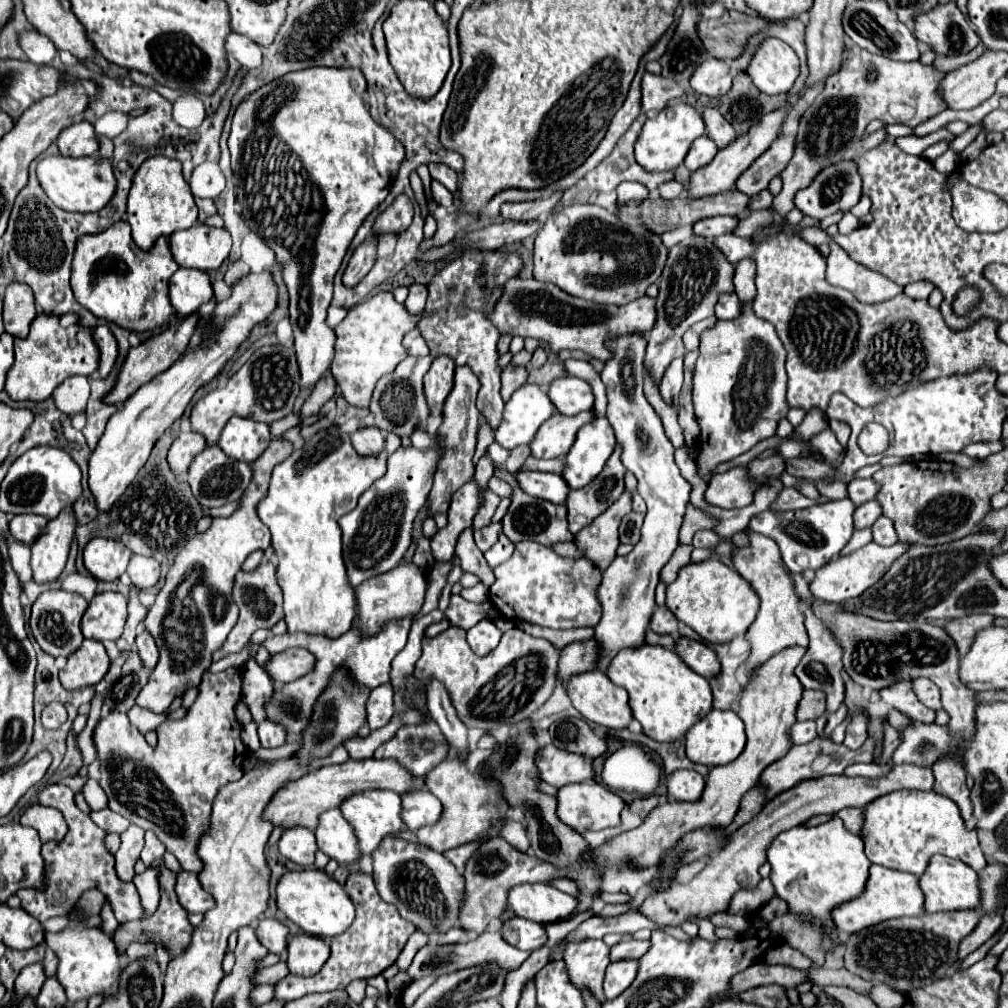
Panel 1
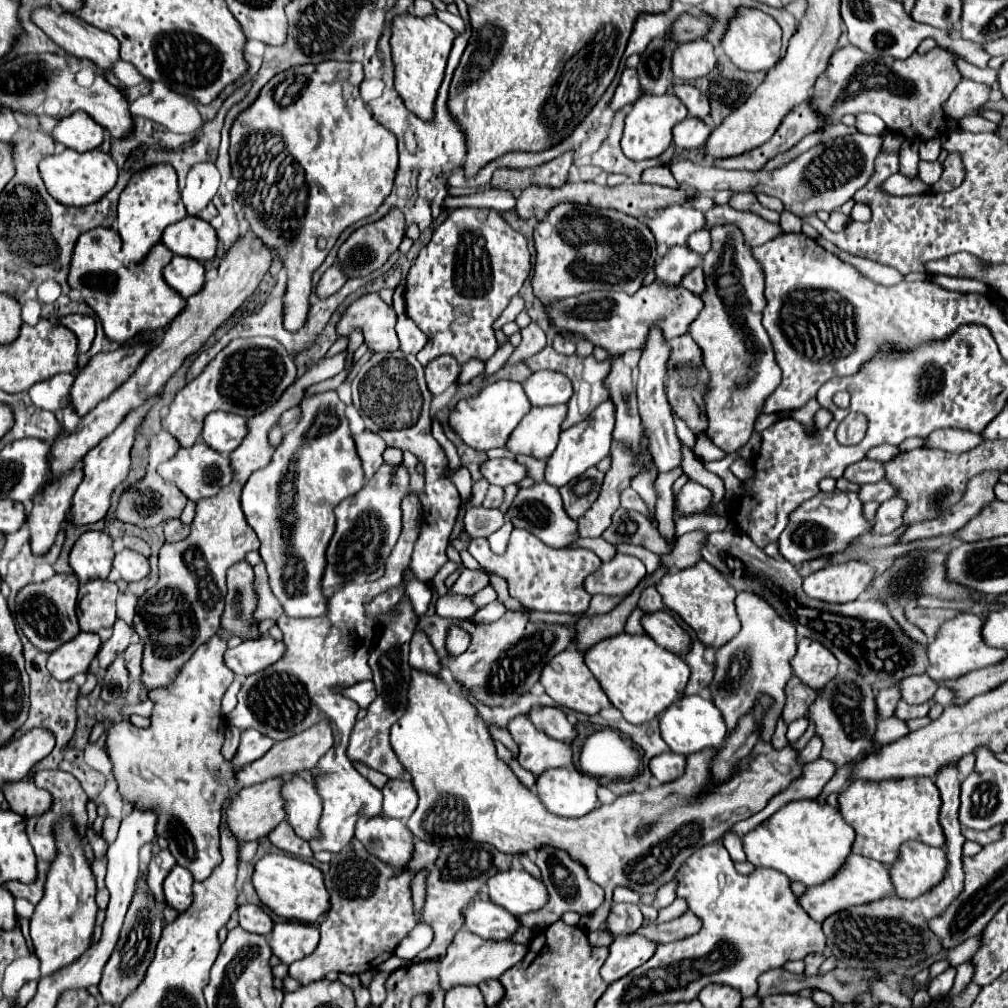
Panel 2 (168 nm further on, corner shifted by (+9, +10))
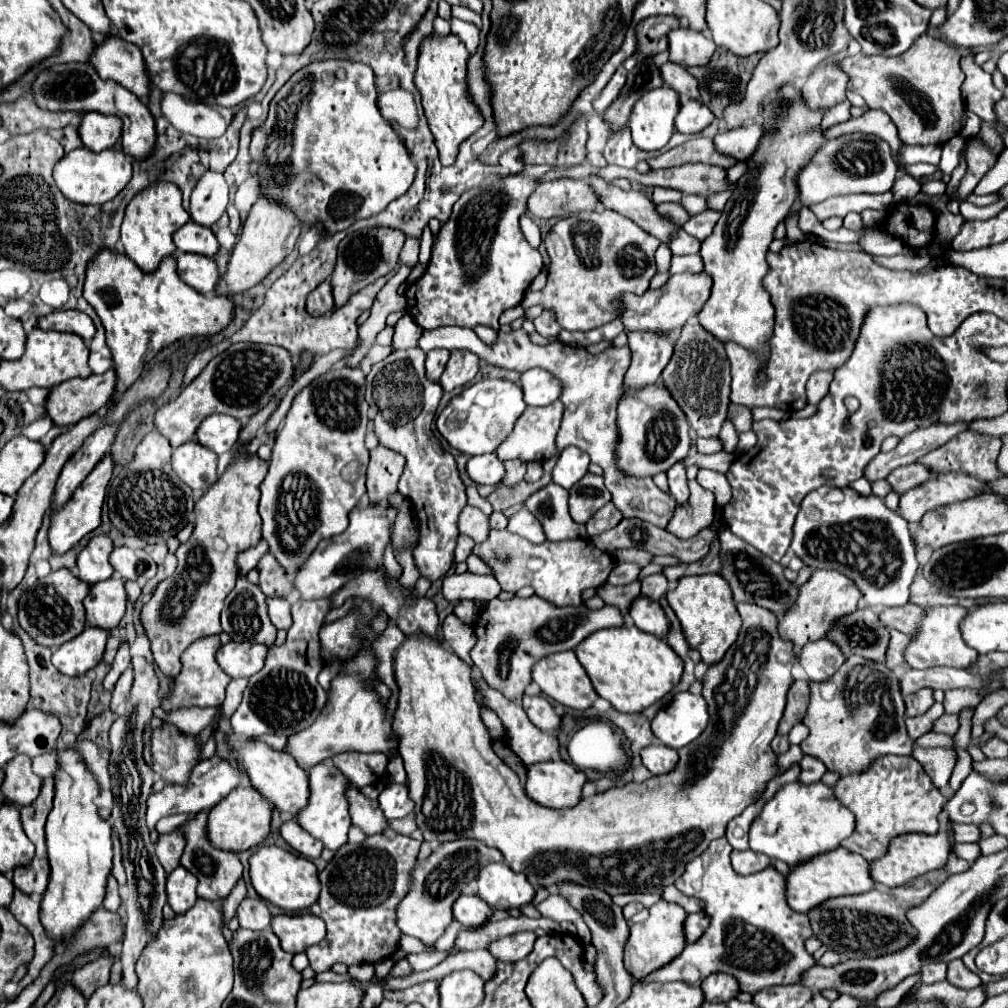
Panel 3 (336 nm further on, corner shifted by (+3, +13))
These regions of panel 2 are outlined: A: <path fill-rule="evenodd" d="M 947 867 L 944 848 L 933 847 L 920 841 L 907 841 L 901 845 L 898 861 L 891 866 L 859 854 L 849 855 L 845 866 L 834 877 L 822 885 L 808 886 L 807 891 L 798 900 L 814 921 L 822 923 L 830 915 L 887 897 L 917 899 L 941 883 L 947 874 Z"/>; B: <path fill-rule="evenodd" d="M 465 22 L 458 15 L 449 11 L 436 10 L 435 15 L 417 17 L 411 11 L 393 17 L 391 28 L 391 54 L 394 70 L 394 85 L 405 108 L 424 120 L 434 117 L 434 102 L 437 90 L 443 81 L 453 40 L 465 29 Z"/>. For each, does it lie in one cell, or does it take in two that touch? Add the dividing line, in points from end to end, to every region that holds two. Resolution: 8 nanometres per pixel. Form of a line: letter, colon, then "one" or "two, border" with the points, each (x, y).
A: two, border (890, 866), (888, 868), (889, 875), (896, 895)
B: two, border (434, 15), (445, 22), (456, 33)

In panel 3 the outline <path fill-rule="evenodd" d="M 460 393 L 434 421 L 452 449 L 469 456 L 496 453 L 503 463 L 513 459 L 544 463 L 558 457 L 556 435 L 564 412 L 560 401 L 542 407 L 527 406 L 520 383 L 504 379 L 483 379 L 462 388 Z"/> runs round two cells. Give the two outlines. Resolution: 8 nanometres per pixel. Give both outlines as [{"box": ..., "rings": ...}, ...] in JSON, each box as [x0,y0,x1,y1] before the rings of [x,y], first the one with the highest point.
[{"box":[434,379,527,456],"rings":[[[483,379],[462,388],[460,393],[436,416],[434,423],[437,430],[452,449],[469,456],[496,453],[496,448],[513,431],[514,424],[527,407],[520,383],[504,379]]]},{"box":[496,401,564,463],"rings":[[[560,401],[542,407],[527,406],[523,415],[514,424],[513,431],[496,448],[497,458],[500,458],[503,463],[506,460],[513,459],[524,463],[544,463],[550,458],[558,457],[556,435],[562,421],[563,412],[564,406]]]}]

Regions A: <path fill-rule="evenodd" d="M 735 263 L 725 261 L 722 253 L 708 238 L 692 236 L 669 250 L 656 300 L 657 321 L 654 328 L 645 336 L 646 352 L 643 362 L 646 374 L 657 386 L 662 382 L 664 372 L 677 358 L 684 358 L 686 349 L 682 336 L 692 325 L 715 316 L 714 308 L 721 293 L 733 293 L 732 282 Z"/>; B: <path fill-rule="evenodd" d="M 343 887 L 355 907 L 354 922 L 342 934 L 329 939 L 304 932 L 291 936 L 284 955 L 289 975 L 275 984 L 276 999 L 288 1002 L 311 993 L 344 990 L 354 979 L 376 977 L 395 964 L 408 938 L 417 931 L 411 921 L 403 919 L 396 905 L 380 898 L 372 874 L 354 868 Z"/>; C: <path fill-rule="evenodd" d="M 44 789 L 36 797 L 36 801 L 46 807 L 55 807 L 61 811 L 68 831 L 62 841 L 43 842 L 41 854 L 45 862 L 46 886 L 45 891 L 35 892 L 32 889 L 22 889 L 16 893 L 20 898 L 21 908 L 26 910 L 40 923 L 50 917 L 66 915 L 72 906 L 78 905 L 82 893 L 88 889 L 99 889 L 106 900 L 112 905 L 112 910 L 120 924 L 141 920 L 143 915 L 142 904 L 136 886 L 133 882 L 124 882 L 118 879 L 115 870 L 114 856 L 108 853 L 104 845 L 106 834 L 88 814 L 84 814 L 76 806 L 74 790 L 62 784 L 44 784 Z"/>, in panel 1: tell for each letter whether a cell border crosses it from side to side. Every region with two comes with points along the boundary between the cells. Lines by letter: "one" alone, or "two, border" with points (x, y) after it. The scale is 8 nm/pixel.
A: one
B: two, border (328, 939), (329, 955), (318, 972), (308, 976), (289, 974)
C: one

